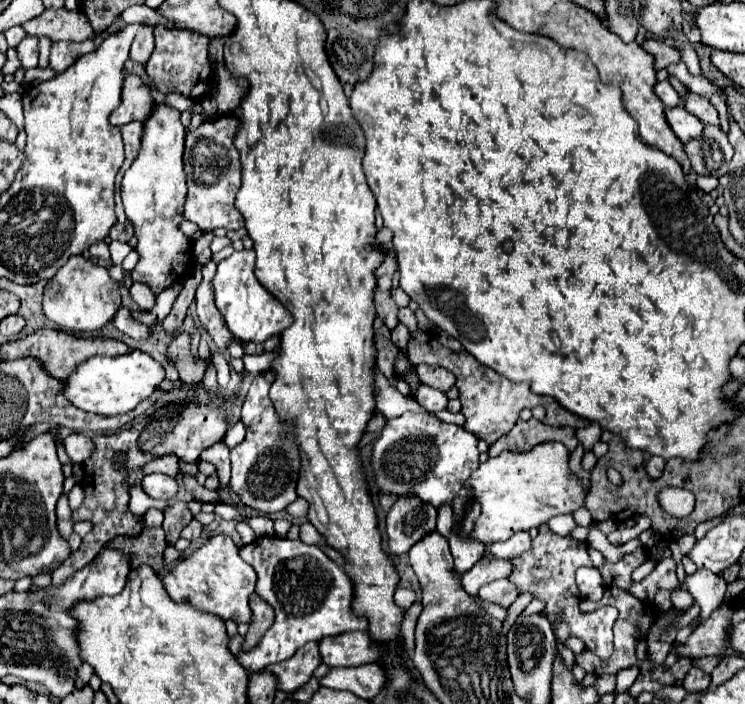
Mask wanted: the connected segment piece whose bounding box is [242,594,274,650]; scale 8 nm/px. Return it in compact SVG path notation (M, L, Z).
M256 594L250 596L250 608L252 608L252 622L250 622L250 630L244 636L242 650L250 650L274 622L274 610L260 596L256 596Z

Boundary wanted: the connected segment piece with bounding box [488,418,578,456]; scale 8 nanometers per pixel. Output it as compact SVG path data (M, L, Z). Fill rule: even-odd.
M530 418L528 422L518 420L516 426L506 436L498 438L490 446L488 456L498 456L504 450L528 452L536 444L544 444L544 442L562 442L570 452L574 452L574 448L578 446L574 432L576 430L572 430L572 428L552 428L546 424L540 424L540 420L536 420L536 418Z

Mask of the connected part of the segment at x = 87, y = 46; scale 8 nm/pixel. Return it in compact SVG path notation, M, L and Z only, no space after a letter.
M92 40L88 42L54 42L50 50L50 68L60 74L64 72L70 64L74 64L80 56L94 52L96 46Z

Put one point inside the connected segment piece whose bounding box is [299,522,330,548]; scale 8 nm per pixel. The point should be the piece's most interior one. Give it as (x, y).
(308, 534)

